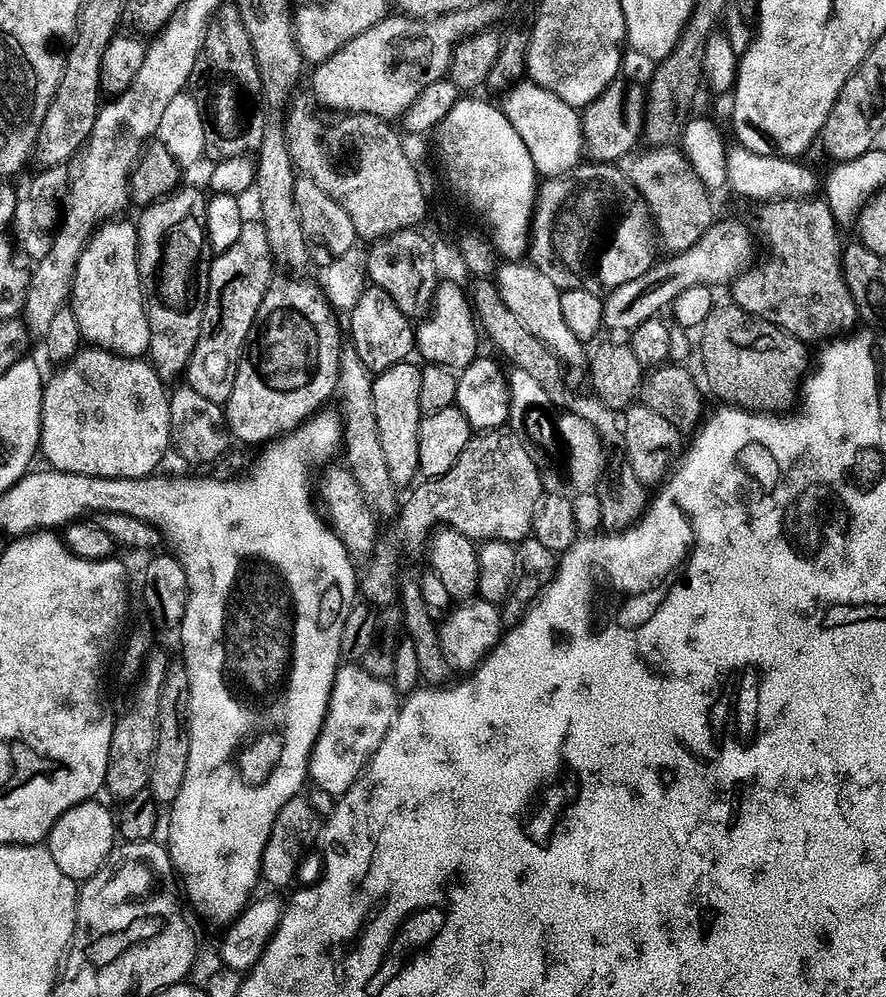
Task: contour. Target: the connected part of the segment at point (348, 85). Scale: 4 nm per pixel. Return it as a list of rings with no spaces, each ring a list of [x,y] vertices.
[[[454,12],[450,16],[433,18],[427,22],[413,22],[403,14],[389,15],[381,24],[376,24],[366,34],[354,38],[334,58],[319,65],[312,76],[311,91],[318,97],[321,105],[332,110],[348,108],[349,113],[365,116],[379,116],[381,120],[395,121],[395,116],[403,117],[415,104],[416,100],[432,83],[445,79],[452,71],[452,57],[457,45],[465,39],[464,12]]]

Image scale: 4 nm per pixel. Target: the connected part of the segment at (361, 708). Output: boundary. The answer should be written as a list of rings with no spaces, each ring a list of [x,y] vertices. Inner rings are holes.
[[[345,663],[341,667],[340,671],[336,673],[336,685],[332,688],[332,701],[328,704],[328,717],[324,719],[324,729],[320,732],[320,737],[316,740],[316,749],[312,752],[312,763],[310,765],[310,780],[314,785],[317,784],[324,792],[329,792],[333,798],[339,798],[345,796],[346,793],[355,786],[356,781],[360,779],[364,774],[365,768],[372,760],[372,755],[380,749],[382,742],[388,736],[388,731],[392,729],[392,723],[396,720],[396,717],[400,715],[400,710],[402,707],[401,697],[396,697],[396,692],[391,688],[391,683],[388,680],[380,680],[376,676],[372,676],[367,667],[360,666],[360,668],[355,668],[354,665]]]

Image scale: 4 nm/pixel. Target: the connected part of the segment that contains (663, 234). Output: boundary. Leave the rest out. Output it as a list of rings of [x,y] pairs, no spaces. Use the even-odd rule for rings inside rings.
[[[658,146],[632,164],[631,183],[652,209],[653,223],[661,245],[673,255],[692,249],[715,224],[717,216],[710,200],[711,191],[700,180],[681,149]]]

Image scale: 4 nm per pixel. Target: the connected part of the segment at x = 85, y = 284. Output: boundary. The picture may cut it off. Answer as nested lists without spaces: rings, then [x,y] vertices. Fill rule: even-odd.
[[[124,218],[102,223],[78,262],[71,303],[83,335],[93,345],[129,358],[140,358],[153,347],[152,320],[144,297],[146,276],[140,270],[140,228]]]

